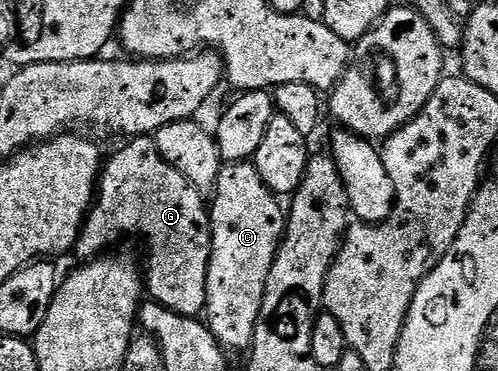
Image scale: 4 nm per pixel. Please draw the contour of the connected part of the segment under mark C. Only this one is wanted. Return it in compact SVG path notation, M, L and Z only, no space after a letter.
M255 162L224 163L221 166L218 181L210 195L212 252L206 273L206 305L203 314L208 315L206 326L225 352L247 352L252 346L268 274L272 263L276 260L276 253L280 250L280 240L284 238L286 230L286 211L283 206L280 208L280 203L278 196L262 181Z

